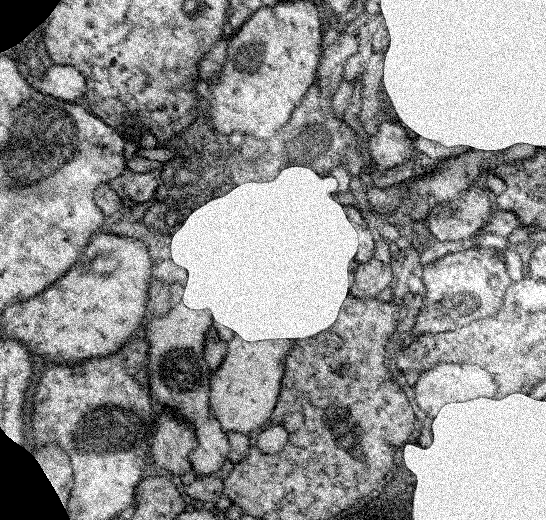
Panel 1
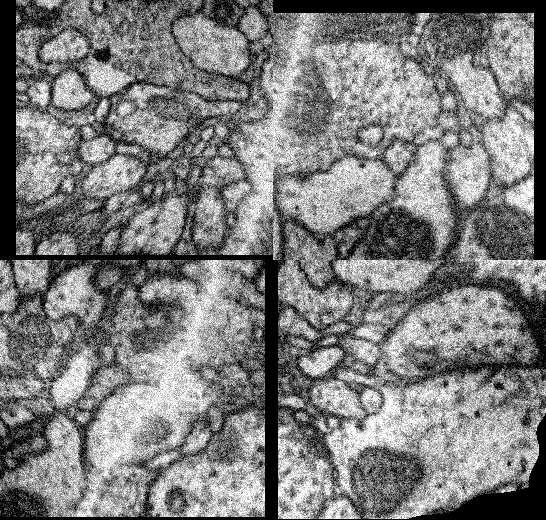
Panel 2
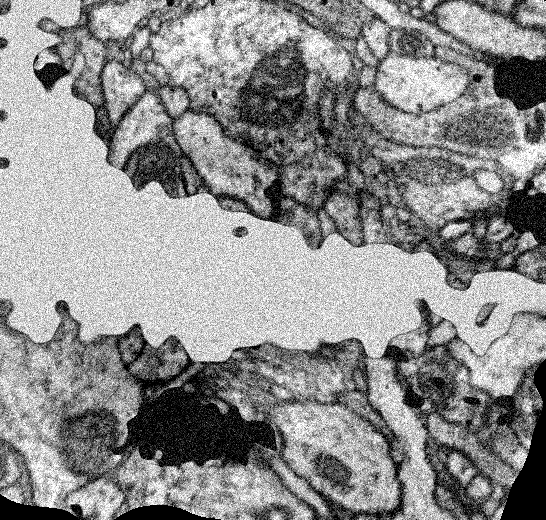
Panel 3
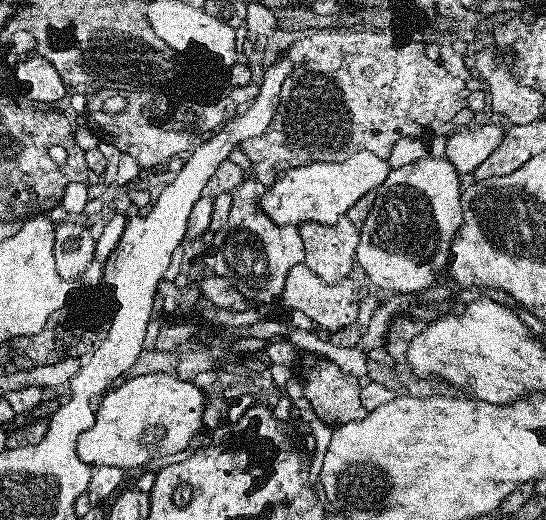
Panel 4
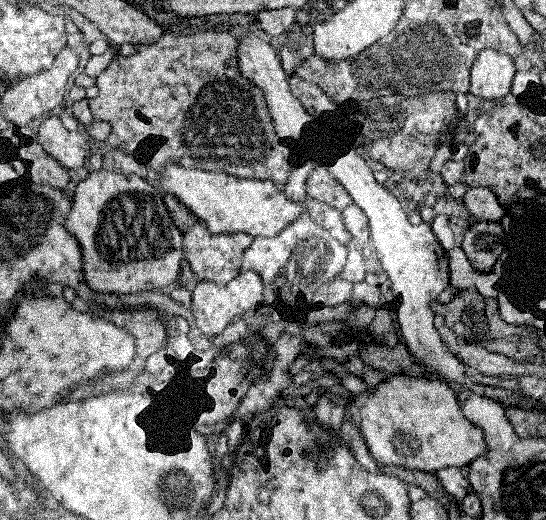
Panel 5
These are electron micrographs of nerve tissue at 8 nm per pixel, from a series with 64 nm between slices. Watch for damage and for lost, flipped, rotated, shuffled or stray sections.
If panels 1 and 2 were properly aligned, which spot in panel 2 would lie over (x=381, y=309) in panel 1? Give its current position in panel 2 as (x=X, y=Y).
(x=228, y=144)

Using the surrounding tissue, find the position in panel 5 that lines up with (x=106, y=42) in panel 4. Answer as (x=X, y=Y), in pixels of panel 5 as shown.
(x=427, y=40)

